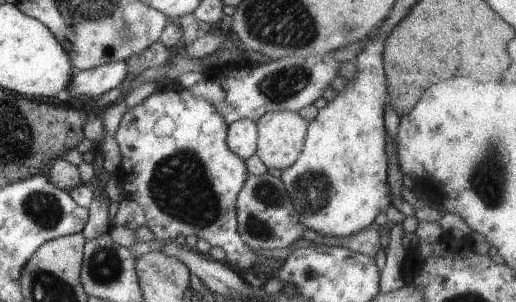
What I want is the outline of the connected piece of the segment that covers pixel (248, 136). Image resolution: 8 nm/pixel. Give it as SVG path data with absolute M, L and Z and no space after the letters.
M241 118L230 123L227 128L227 147L235 155L247 161L257 151L258 125L247 118Z

